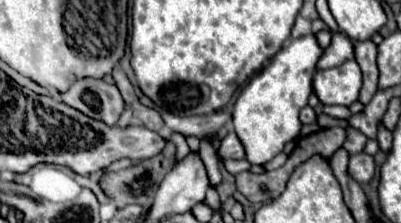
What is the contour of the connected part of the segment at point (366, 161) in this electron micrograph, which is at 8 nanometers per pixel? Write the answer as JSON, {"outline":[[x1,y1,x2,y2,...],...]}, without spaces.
{"outline":[[357,153,349,157,349,167,347,173,357,181,357,183,367,183,373,173,375,173,375,161,367,153]]}

